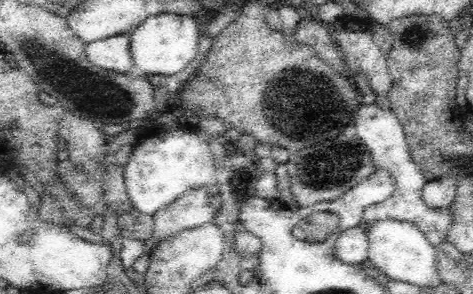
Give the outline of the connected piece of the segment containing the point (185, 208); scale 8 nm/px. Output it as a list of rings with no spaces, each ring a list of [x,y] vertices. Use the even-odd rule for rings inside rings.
[[[203,187],[184,191],[169,205],[164,205],[154,213],[154,227],[151,237],[144,245],[144,253],[150,255],[157,242],[164,237],[182,232],[184,229],[198,228],[215,217],[209,203],[209,195]]]

